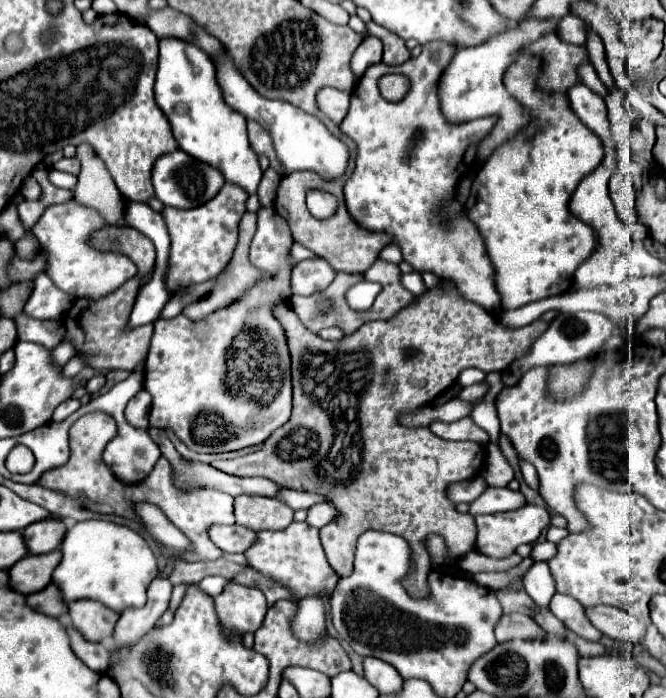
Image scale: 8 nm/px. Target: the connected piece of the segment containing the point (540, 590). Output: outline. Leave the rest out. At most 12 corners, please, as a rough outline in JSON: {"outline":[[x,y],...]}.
{"outline":[[547,562],[525,572],[523,588],[539,606],[555,594]]}

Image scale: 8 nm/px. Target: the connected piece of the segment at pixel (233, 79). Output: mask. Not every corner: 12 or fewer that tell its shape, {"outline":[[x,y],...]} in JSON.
{"outline":[[225,50],[223,100],[271,132],[285,174],[345,174],[349,148],[319,118],[267,100]]}

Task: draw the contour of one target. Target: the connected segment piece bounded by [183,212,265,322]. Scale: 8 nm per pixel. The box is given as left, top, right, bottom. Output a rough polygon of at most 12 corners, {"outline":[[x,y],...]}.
{"outline":[[245,212],[227,272],[183,310],[193,322],[241,300],[265,272],[249,262],[257,216]]}

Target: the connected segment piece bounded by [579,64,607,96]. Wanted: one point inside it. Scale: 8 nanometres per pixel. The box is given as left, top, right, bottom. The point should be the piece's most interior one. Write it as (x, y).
(588, 75)

